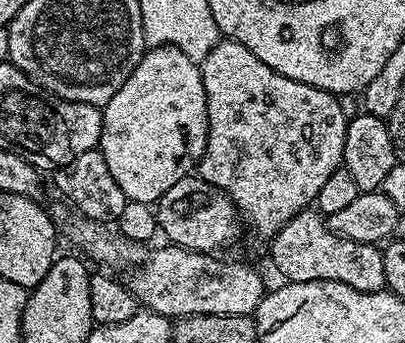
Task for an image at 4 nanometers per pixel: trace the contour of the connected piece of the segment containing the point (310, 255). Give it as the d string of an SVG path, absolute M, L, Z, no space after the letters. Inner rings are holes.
M309 207L294 215L294 219L290 219L290 223L286 223L286 227L271 238L270 245L272 261L285 282L333 281L346 283L346 287L354 287L354 291L363 293L379 293L386 286L383 252L376 245L334 235L334 231L328 229L325 218L315 208Z

